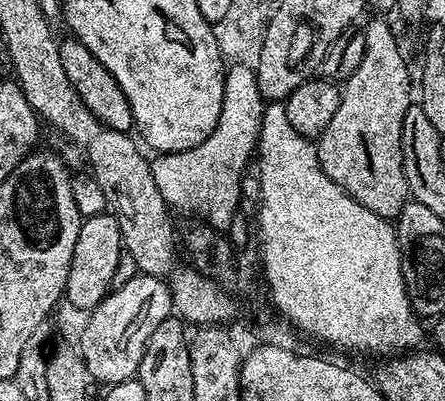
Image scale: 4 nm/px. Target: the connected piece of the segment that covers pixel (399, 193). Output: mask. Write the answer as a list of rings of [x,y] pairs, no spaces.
[[[383,17],[373,18],[369,26],[363,27],[366,52],[362,56],[362,64],[354,68],[350,77],[343,79],[338,112],[334,112],[330,124],[326,124],[326,132],[320,134],[316,151],[320,166],[326,176],[330,176],[330,180],[337,182],[351,198],[358,200],[358,204],[370,208],[370,212],[394,220],[410,198],[404,175],[400,137],[404,117],[408,107],[414,102],[414,78],[413,75],[412,78],[408,75],[408,66],[404,63],[404,54],[400,51],[399,44],[396,43],[395,32],[383,22]]]

